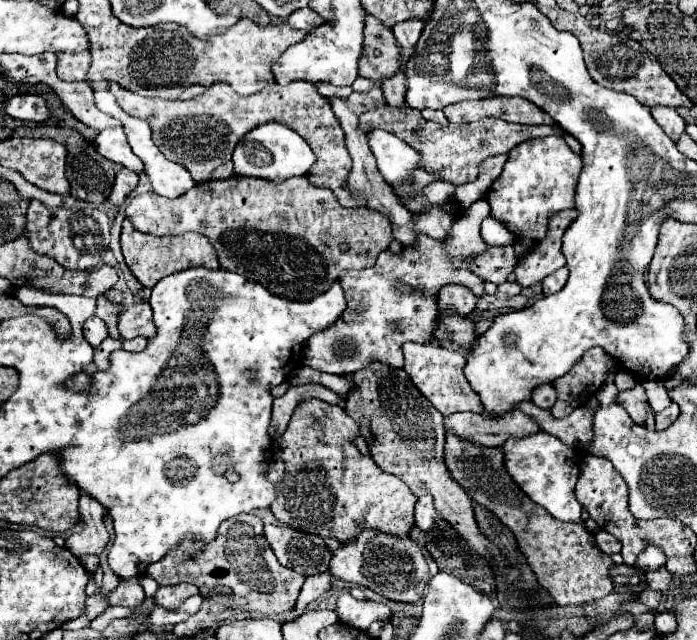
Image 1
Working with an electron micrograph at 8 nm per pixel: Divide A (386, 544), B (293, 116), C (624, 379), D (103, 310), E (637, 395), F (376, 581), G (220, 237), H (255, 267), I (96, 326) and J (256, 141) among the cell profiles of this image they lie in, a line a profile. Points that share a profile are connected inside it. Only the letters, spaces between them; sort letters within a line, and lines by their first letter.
A F
B
C
D
E
G H
I
J

